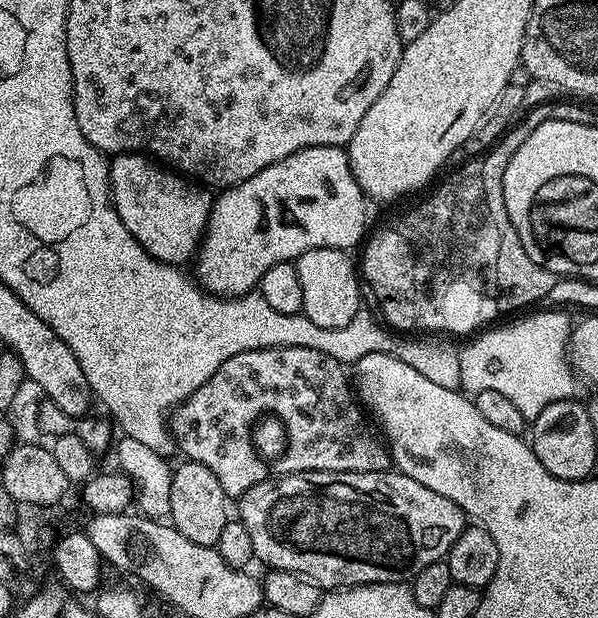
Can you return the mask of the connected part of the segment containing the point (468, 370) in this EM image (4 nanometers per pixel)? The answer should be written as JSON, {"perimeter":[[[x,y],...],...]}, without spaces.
{"perimeter":[[[534,313],[531,317],[522,317],[519,321],[512,322],[511,325],[501,325],[479,332],[473,339],[467,340],[470,342],[466,346],[461,346],[458,355],[461,388],[467,394],[500,391],[504,399],[516,403],[516,411],[520,411],[520,415],[527,419],[538,417],[552,403],[569,401],[577,394],[574,392],[577,391],[578,385],[580,386],[580,381],[568,360],[572,321],[562,313]]]}

